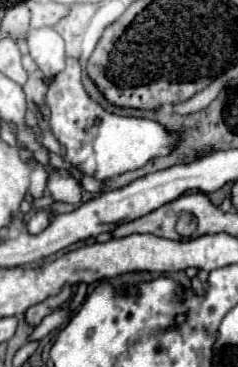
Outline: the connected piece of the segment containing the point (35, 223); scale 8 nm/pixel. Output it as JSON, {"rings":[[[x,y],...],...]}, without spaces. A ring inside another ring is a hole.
{"rings":[[[38,210],[38,212],[32,214],[32,218],[28,220],[26,230],[28,230],[30,234],[38,234],[38,232],[42,232],[42,230],[50,224],[50,220],[52,220],[52,212],[50,212],[50,210]]]}

